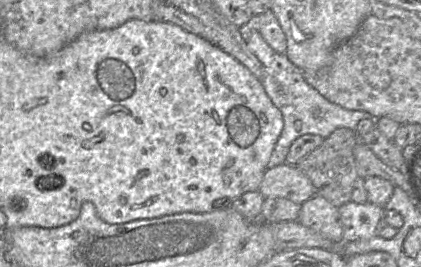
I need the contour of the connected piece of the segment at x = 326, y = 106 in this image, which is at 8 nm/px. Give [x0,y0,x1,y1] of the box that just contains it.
[241,22,372,168]

